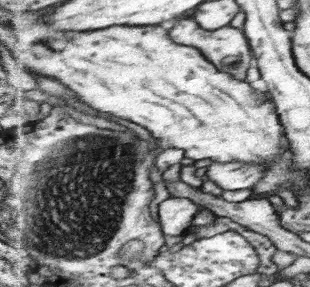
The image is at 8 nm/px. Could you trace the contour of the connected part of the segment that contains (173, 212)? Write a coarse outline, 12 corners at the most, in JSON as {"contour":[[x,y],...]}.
{"contour":[[170,196],[159,204],[166,235],[184,235],[202,207]]}

